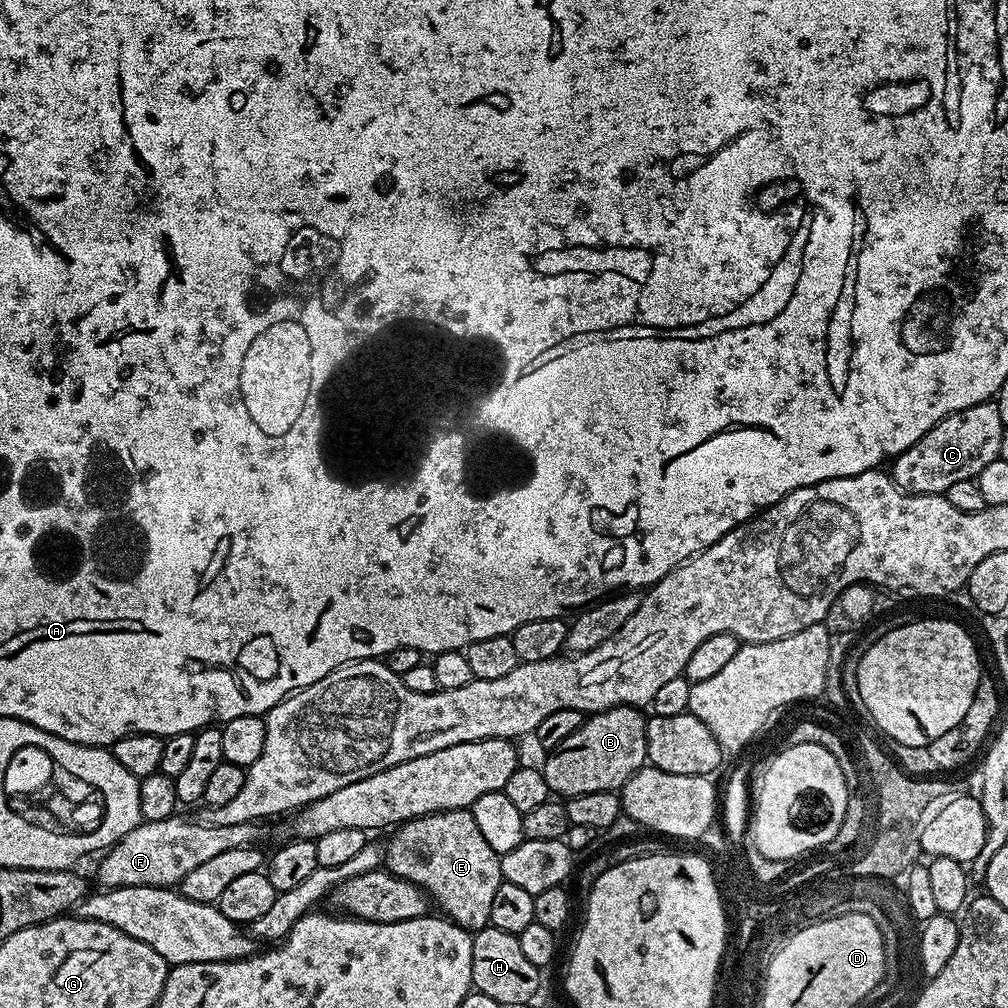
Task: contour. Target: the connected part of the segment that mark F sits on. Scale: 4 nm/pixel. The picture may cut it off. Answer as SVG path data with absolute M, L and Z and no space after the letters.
M177 814L161 820L144 820L130 834L113 844L99 857L100 865L96 876L104 888L121 888L122 886L158 886L171 888L178 886L190 870L202 866L209 858L222 854L222 850L247 848L257 843L261 825L239 824L238 826L214 826L201 824L195 819L183 820Z

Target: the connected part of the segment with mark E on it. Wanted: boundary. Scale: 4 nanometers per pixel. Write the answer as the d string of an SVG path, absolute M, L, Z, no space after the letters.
M459 808L458 810L450 810L449 812L435 812L429 816L419 816L413 820L408 820L402 825L399 825L391 833L392 837L389 838L388 844L384 848L384 863L383 867L389 872L393 872L398 878L406 878L410 882L414 882L419 886L424 893L428 895L429 901L433 905L436 904L441 913L447 919L452 920L459 928L467 928L469 930L479 930L481 928L489 927L488 919L490 918L490 905L494 902L494 894L498 890L498 886L503 881L504 875L500 869L500 856L494 850L490 850L490 845L486 843L486 838L482 838L482 834L478 830L478 822L474 822L471 811L467 808Z

